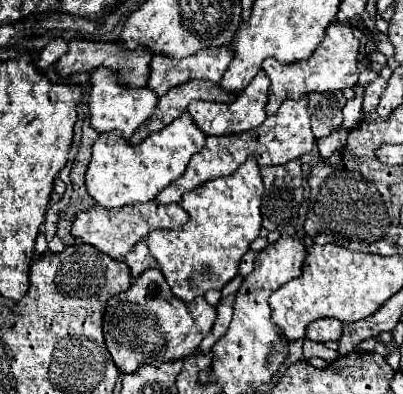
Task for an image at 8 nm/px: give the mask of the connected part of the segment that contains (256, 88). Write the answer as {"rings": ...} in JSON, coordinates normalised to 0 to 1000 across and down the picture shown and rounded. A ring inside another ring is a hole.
{"rings":[[[643,180],[633,190],[633,201],[618,211],[618,221],[608,221],[603,231],[593,231],[588,251],[578,261],[538,261],[538,256],[479,256],[464,277],[479,297],[479,307],[494,317],[494,327],[509,343],[573,343],[573,338],[598,338],[613,327],[633,327],[638,317],[648,317],[663,297],[658,272],[663,272],[663,241],[667,241],[667,195]]]}

